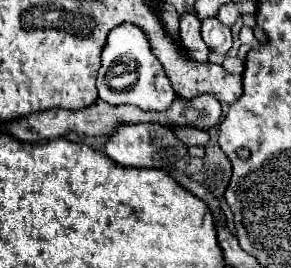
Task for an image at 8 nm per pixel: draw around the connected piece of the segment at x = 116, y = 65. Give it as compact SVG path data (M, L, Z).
M122 24L108 36L96 86L100 94L98 98L104 98L104 102L132 104L144 110L164 110L176 98L168 82L168 76L164 74L164 68L160 66L160 62L148 46L146 34L134 24Z

